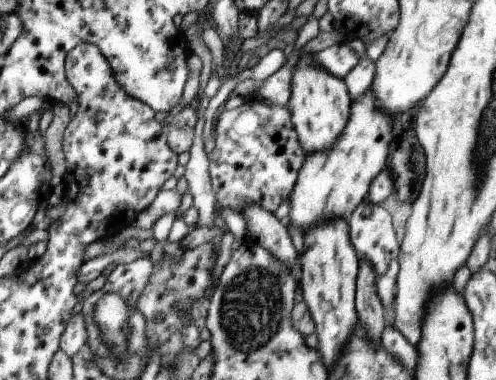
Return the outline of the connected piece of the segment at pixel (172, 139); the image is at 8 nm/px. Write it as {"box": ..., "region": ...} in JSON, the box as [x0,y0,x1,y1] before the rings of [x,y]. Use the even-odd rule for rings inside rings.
{"box":[164,106,198,155],"region":[[[186,106],[164,126],[168,148],[179,155],[189,151],[194,139],[194,126],[198,120],[195,106]]]}

